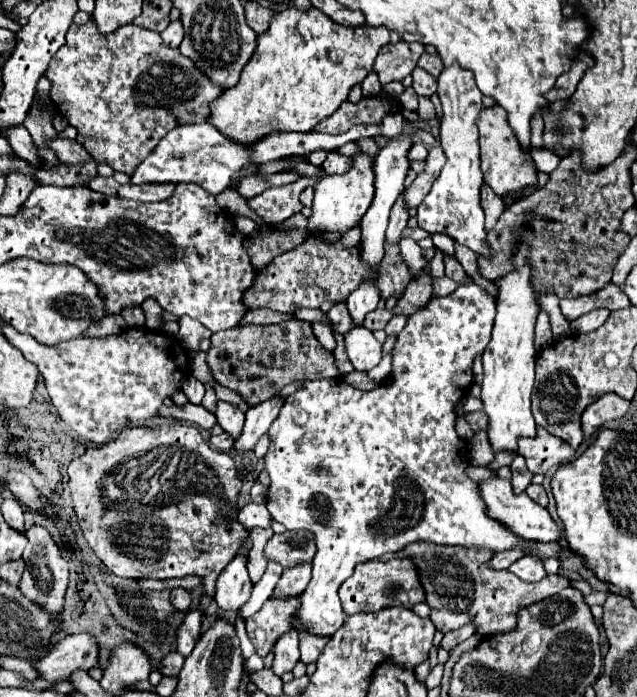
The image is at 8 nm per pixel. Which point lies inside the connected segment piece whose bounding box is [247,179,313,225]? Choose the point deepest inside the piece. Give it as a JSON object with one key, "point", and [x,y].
{"point":[276,204]}

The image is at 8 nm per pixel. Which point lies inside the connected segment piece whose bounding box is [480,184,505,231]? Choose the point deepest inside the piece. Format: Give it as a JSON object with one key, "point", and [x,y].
{"point":[491,204]}

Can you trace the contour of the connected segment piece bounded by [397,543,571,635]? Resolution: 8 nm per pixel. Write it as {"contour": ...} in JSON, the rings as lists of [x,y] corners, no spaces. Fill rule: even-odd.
{"contour":[[[413,543],[401,549],[397,557],[415,559],[427,593],[425,603],[431,607],[431,621],[443,633],[459,629],[467,625],[467,621],[473,621],[477,631],[483,635],[511,631],[517,623],[515,615],[523,605],[533,605],[571,587],[571,579],[563,575],[547,575],[541,583],[525,583],[519,577],[513,577],[509,571],[495,571],[489,567],[493,553],[487,549]]]}

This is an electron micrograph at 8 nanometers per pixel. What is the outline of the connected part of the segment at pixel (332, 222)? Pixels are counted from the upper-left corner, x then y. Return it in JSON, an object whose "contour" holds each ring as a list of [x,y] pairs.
{"contour":[[[365,153],[353,155],[353,167],[349,173],[343,175],[329,175],[315,185],[315,199],[313,199],[313,213],[309,217],[308,229],[323,229],[335,233],[347,233],[355,225],[359,225],[365,209],[369,209],[373,201],[373,171],[371,171],[371,157]]]}

